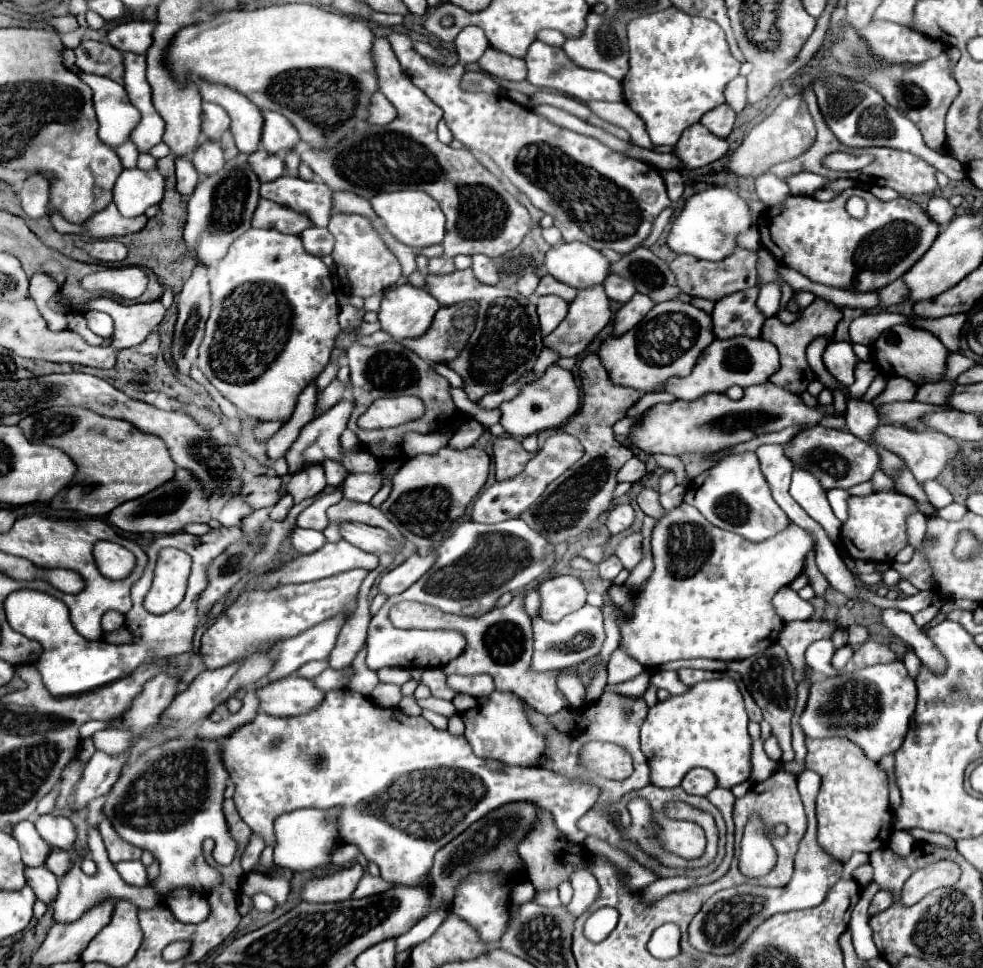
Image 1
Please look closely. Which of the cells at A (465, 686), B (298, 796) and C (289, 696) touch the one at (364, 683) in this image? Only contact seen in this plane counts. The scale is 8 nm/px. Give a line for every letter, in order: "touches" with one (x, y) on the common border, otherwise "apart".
A: apart
B: touches (357, 691)
C: apart

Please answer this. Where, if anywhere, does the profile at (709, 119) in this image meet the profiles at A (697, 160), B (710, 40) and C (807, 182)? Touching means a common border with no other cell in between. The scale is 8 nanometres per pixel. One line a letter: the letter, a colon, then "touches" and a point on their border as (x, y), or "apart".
A: touches (712, 131)
B: touches (710, 110)
C: apart

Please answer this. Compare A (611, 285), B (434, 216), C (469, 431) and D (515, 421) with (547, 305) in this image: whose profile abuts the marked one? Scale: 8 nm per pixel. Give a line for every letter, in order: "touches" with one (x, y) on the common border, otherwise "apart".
A: apart
B: apart
C: apart
D: apart

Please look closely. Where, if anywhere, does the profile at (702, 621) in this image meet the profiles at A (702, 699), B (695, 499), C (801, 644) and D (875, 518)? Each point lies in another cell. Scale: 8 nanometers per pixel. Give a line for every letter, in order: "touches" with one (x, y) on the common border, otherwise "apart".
A: apart
B: touches (730, 530)
C: touches (779, 632)
D: apart

